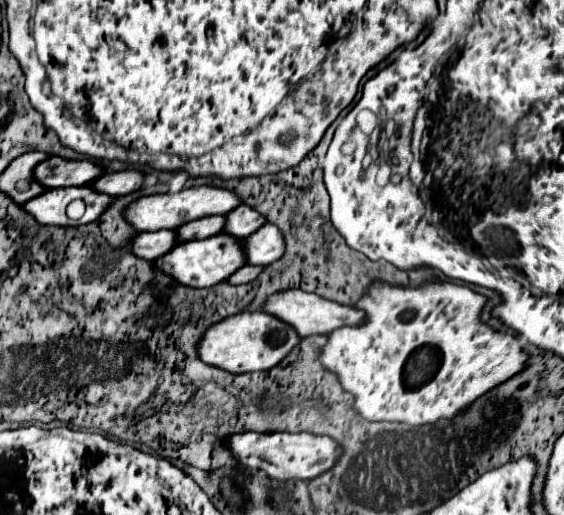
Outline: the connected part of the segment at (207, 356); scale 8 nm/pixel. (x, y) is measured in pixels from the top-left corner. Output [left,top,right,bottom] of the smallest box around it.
[197,311,299,373]

